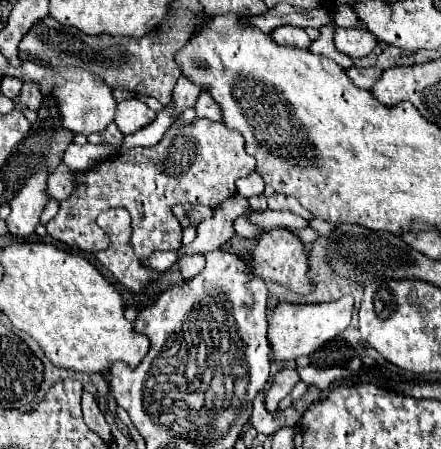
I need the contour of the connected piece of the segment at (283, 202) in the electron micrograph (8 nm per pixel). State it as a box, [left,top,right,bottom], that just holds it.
[267,194,309,218]

